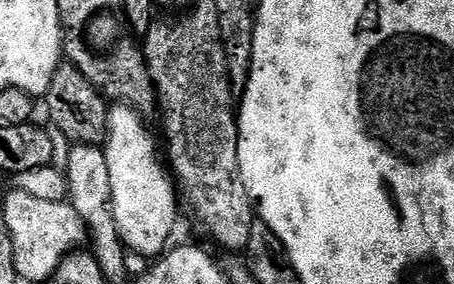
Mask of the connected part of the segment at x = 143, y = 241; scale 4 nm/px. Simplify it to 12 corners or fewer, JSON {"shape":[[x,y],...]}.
{"shape":[[134,108],[108,114],[111,213],[132,253],[172,243],[180,201]]}

